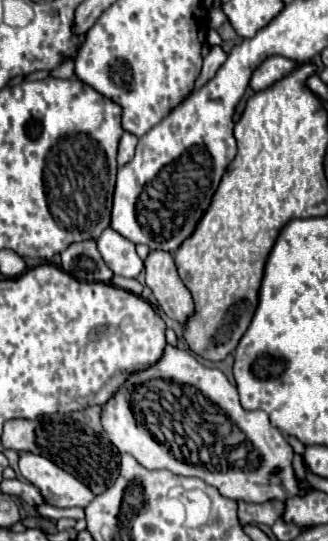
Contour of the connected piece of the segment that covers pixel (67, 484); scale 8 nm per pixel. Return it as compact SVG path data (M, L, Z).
M20 453L20 473L38 487L42 499L54 507L86 507L94 493L76 477L34 453Z

